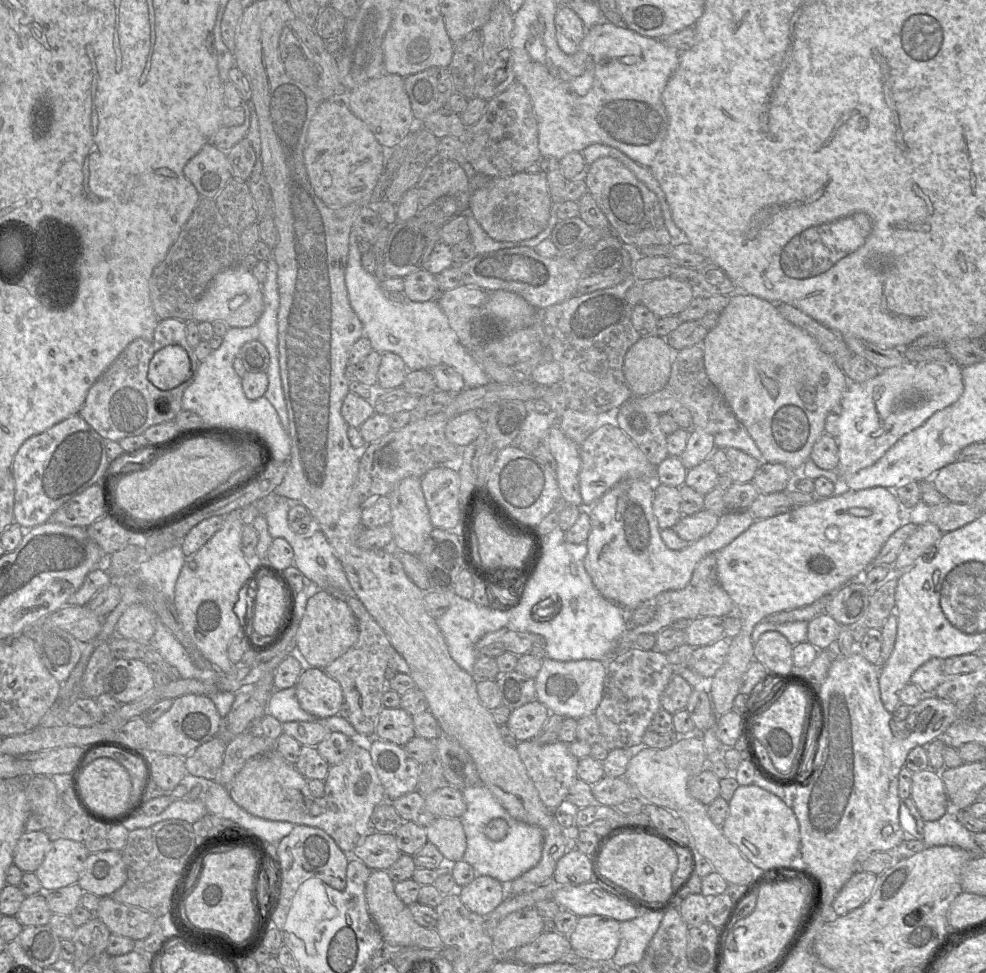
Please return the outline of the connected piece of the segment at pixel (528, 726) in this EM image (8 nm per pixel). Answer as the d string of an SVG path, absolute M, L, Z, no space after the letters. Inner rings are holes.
M537 699L512 710L506 725L518 742L532 740L547 721L550 711Z

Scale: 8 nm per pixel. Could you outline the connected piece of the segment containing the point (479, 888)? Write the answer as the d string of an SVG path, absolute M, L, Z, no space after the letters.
M477 875L472 882L458 888L457 892L469 910L487 917L505 899L507 887L493 877Z

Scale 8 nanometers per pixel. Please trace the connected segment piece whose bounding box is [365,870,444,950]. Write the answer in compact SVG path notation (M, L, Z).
M372 870L365 887L365 898L369 914L378 927L383 940L394 946L442 950L444 943L436 929L425 928L413 919L409 907L396 895L394 885L395 883L386 870Z

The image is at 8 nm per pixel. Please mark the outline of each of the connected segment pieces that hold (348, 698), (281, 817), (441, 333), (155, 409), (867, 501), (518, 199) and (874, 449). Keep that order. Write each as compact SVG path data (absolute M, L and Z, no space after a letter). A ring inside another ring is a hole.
M344 596L344 601L349 605L358 622L359 637L356 643L342 656L330 663L325 671L334 679L336 679L343 691L344 701L348 703L350 715L349 723L354 729L365 738L373 738L375 728L378 722L380 711L383 708L382 696L388 689L387 682L391 678L390 670L390 647L393 647L381 626L371 616L364 604L357 596Z
M367 740L353 741L345 758L340 763L330 766L324 780L324 795L320 798L312 796L307 779L295 768L295 765L288 763L278 752L249 759L225 787L234 802L250 814L267 820L287 821L295 825L320 828L347 854L351 854L366 835L380 833L370 825L370 818L374 808L385 801L386 796L367 750Z
M351 229L345 285L350 305L362 323L363 334L370 340L372 350L399 355L408 371L430 369L440 364L451 366L462 376L466 388L476 388L491 382L470 352L459 342L436 299L394 304L388 300L374 274L362 267L361 256L357 247L357 233Z
M176 318L159 319L152 340L133 340L92 385L79 414L103 438L117 442L125 437L143 434L150 426L174 421L182 410L183 393L193 383L199 363L194 348L187 341L186 321ZM174 344L186 350L192 377L174 389L160 390L148 379L149 363L158 350Z
M884 487L858 491L840 490L828 498L793 507L786 513L755 520L734 541L715 553L719 582L734 602L735 611L742 621L740 632L732 639L723 665L706 682L718 716L732 710L742 678L754 660L752 632L758 623L779 612L808 606L833 594L843 585L860 578L872 565L888 538L902 526L898 500L892 492Z
M541 171L491 178L486 185L472 191L468 211L496 241L515 242L533 238L545 229L550 218L551 198L546 176Z
M954 360L943 362L943 361L924 361L924 362L910 362L906 361L900 366L891 367L880 371L880 373L865 382L849 382L846 390L843 393L841 399L842 412L838 420L838 436L836 437L836 442L838 446L838 456L839 464L837 467L837 472L840 478L849 476L851 474L857 473L861 469L869 467L876 463L900 438L914 429L921 426L927 419L929 419L935 412L946 408L953 403L955 403L964 391L964 381L962 377L962 367L957 364Z

